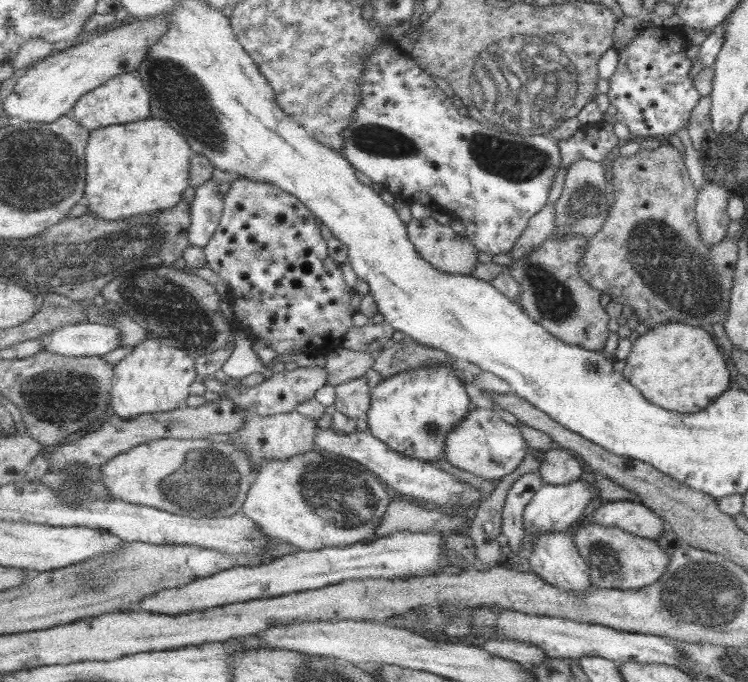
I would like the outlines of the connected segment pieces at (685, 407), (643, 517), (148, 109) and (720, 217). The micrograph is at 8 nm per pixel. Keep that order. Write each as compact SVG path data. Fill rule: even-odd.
M668 322L653 326L632 344L630 354L625 360L626 367L621 373L624 379L641 391L645 399L666 410L680 413L704 410L731 387L730 372L726 368L720 345L712 339L710 330L699 326L690 326L682 322Z
M606 501L594 510L592 518L596 524L620 527L630 534L654 540L662 537L667 529L666 522L642 502Z
M137 72L122 74L113 78L98 89L82 97L72 112L74 118L79 119L91 131L104 126L116 124L130 124L152 117L151 91L147 89L143 78Z
M708 181L696 192L694 219L700 240L706 246L720 244L727 238L727 232L731 219L727 215L727 202L731 193L724 187L720 187Z

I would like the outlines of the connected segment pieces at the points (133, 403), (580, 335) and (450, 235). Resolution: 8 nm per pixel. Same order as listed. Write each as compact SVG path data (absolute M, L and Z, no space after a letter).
M148 337L115 366L113 408L126 420L182 408L190 398L192 385L198 381L197 358L187 350L164 345L159 339Z
M572 232L550 238L538 248L532 248L531 252L522 259L516 260L511 266L511 273L522 285L522 297L520 303L524 310L531 314L531 317L541 325L547 327L552 334L565 340L567 343L587 347L588 350L600 351L608 340L608 314L600 304L600 291L592 287L580 273L580 266L587 254L590 245L588 237L574 235Z
M432 217L424 219L413 218L408 225L409 235L412 242L416 244L418 251L424 259L427 259L434 267L440 268L440 271L456 275L472 275L472 272L478 268L481 252L467 237L462 238L454 228L449 224L440 224L438 220Z

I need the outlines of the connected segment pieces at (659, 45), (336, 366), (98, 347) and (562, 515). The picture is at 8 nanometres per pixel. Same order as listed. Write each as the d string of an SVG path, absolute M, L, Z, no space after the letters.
M656 26L641 28L641 32L630 40L623 49L617 50L618 64L609 78L609 103L616 107L616 120L625 124L633 139L665 139L669 134L675 134L681 128L687 127L690 112L697 108L701 94L693 87L693 80L688 74L693 67L690 58L686 57L689 42L680 32L680 28Z
M343 345L327 358L327 372L330 385L340 386L346 382L365 377L374 369L377 354L344 348Z
M84 322L80 324L69 324L62 328L57 328L41 338L45 342L45 350L62 353L68 356L106 356L121 347L121 330L114 324L104 325L94 322Z
M589 474L583 476L578 482L572 482L567 485L545 483L527 507L525 513L527 535L523 549L518 555L523 560L525 558L532 560L533 552L537 545L536 540L541 534L545 534L545 532L570 531L578 520L584 518L584 512L586 512L590 501L597 498L602 500L600 497L600 489Z

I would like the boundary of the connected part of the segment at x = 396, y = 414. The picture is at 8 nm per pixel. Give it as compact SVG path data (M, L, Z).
M448 365L425 367L384 378L373 389L372 408L368 414L370 431L380 440L387 442L388 446L394 450L412 458L436 464L437 460L447 456L447 440L450 433L471 413L474 407L472 395L472 389L464 384L464 379L460 379L460 375L454 371L454 367L448 367Z

